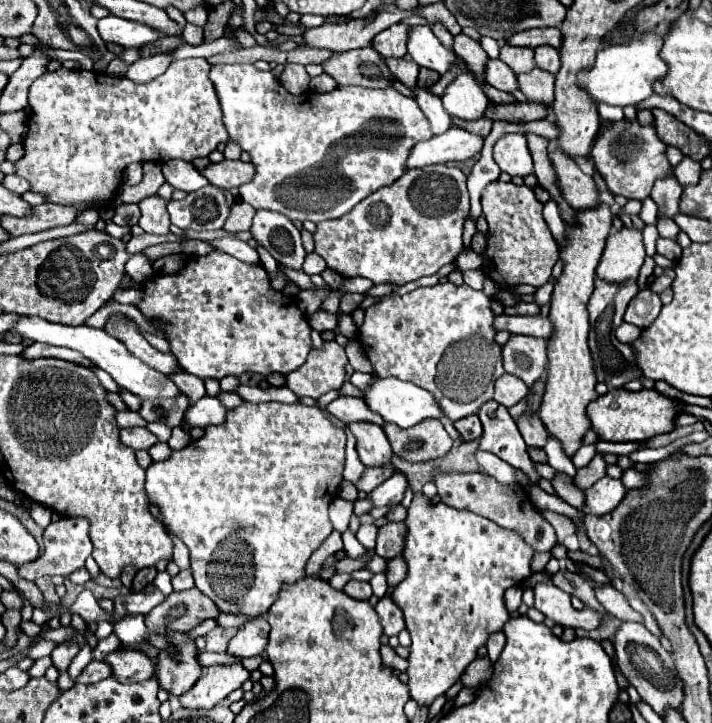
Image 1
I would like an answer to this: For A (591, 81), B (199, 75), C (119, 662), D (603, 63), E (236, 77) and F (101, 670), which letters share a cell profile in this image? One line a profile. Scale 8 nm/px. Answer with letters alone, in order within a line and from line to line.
A D
B
C
E
F

